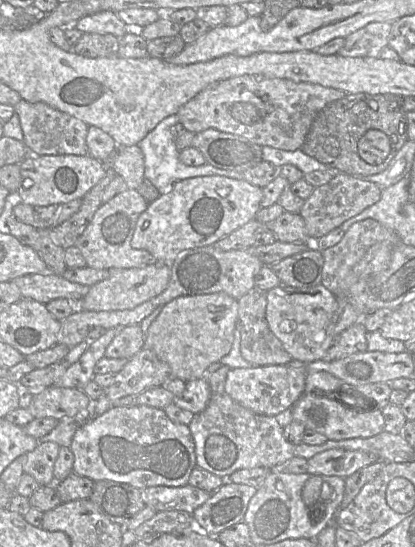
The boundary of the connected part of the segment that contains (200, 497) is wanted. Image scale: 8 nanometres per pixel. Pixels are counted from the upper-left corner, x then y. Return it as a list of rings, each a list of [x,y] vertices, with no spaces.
[[[187,484],[179,487],[146,487],[141,490],[141,495],[145,505],[156,512],[180,510],[192,515],[210,498],[211,493]]]

